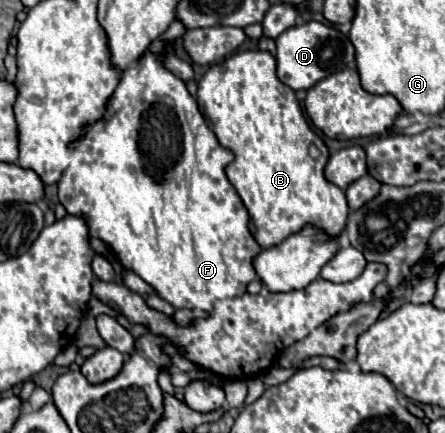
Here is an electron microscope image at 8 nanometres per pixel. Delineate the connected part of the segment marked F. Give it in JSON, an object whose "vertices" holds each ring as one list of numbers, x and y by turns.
{"vertices":[[166,42,164,50,146,52,138,62,134,62,132,66,128,66,120,74,118,88,114,90,114,94,106,102,104,116,100,120,96,120,94,124,90,124,82,138,76,138,76,140,70,142,72,158,70,158,68,170,64,172,64,178,58,182,58,200,66,208,68,214,82,216,82,220,86,220,90,238,100,238,102,242,106,242,112,248,112,252,116,254,116,258,120,260,122,268,136,272,144,282,148,282,158,292,160,298,168,300,176,308,190,308,190,310,210,312,216,302,220,302,224,298,234,298,234,296,240,296,240,294,246,292,248,282,252,282,256,278,254,256,258,256,258,252,262,252,262,248,252,238,252,234,248,230,248,210,246,210,246,206,242,204,240,196,236,194,234,186,228,182,228,178,224,174,226,164,230,164,234,160,234,154,216,140,214,132,208,128,202,112,198,110,196,100,190,96,186,84,180,78,176,78,164,66,164,56,166,56,166,52,172,52,172,50,174,50,174,44]]}

